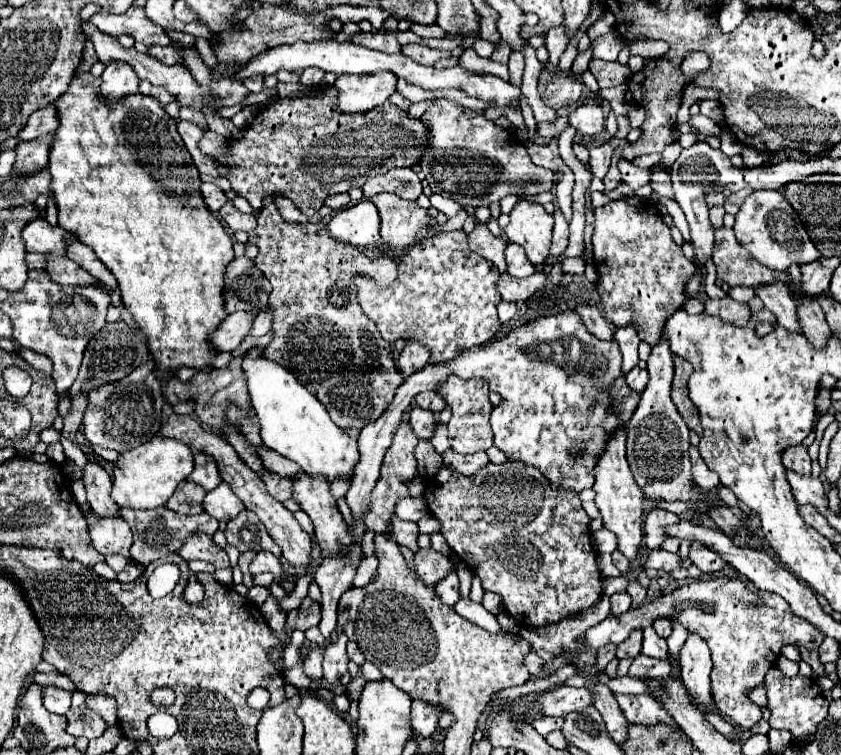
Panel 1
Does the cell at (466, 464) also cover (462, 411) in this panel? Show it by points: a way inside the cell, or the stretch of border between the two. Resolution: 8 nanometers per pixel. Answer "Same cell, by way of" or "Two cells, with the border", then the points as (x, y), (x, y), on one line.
Two cells, with the border (451, 448), (454, 449), (454, 451), (463, 454), (472, 454), (480, 451), (486, 452)

